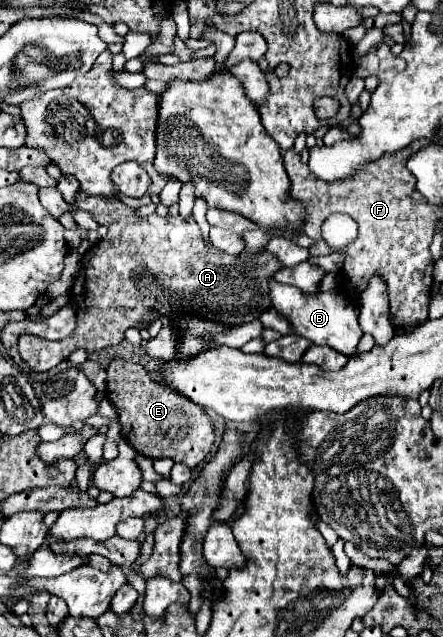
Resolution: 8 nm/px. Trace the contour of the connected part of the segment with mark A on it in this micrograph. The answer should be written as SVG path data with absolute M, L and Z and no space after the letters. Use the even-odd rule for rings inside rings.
M82 191L76 193L76 207L88 211L100 225L106 225L108 232L82 257L82 267L70 289L70 299L78 307L78 329L72 337L62 341L28 341L28 335L22 335L18 339L20 357L32 371L48 371L76 349L94 353L118 345L128 327L136 327L138 323L148 327L156 319L148 313L150 307L168 317L182 309L194 309L208 319L218 319L228 325L258 319L270 307L266 283L282 265L268 251L260 253L252 265L244 265L240 257L230 257L206 245L192 217L188 221L182 221L180 215L150 215L140 219L114 197L88 197ZM92 309L100 309L100 313L92 313Z

